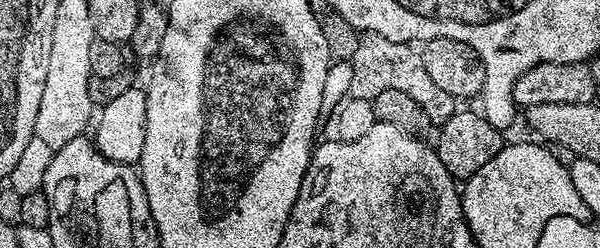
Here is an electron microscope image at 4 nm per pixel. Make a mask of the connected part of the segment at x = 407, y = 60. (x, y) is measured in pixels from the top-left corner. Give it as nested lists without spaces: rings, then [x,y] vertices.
[[[368,30],[363,33],[358,42],[358,50],[354,50],[354,58],[350,61],[352,68],[352,81],[348,88],[351,99],[376,100],[382,90],[402,90],[402,94],[410,94],[422,110],[426,110],[430,122],[443,126],[446,121],[458,111],[456,97],[446,94],[430,78],[426,66],[422,66],[419,51],[412,44],[399,44],[390,42],[390,38],[382,38],[382,34],[374,34]]]

